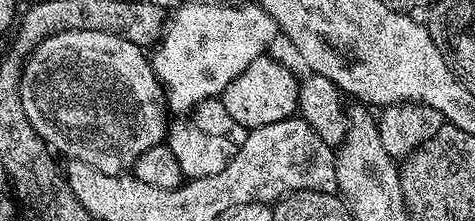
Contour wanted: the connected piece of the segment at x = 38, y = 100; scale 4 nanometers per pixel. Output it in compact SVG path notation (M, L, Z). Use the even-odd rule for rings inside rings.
M73 29L72 31L64 31L44 39L34 48L34 52L26 58L22 66L22 78L20 79L18 90L20 91L20 103L28 123L32 123L32 127L40 134L42 140L46 142L47 146L55 154L63 153L63 158L79 161L80 163L88 163L88 167L96 167L96 171L101 173L121 173L129 170L133 166L134 160L144 151L148 151L148 147L161 145L168 137L166 94L161 81L154 74L154 68L150 65L150 57L142 53L145 53L143 46L133 45L128 43L123 37L108 35L104 31L76 31Z

